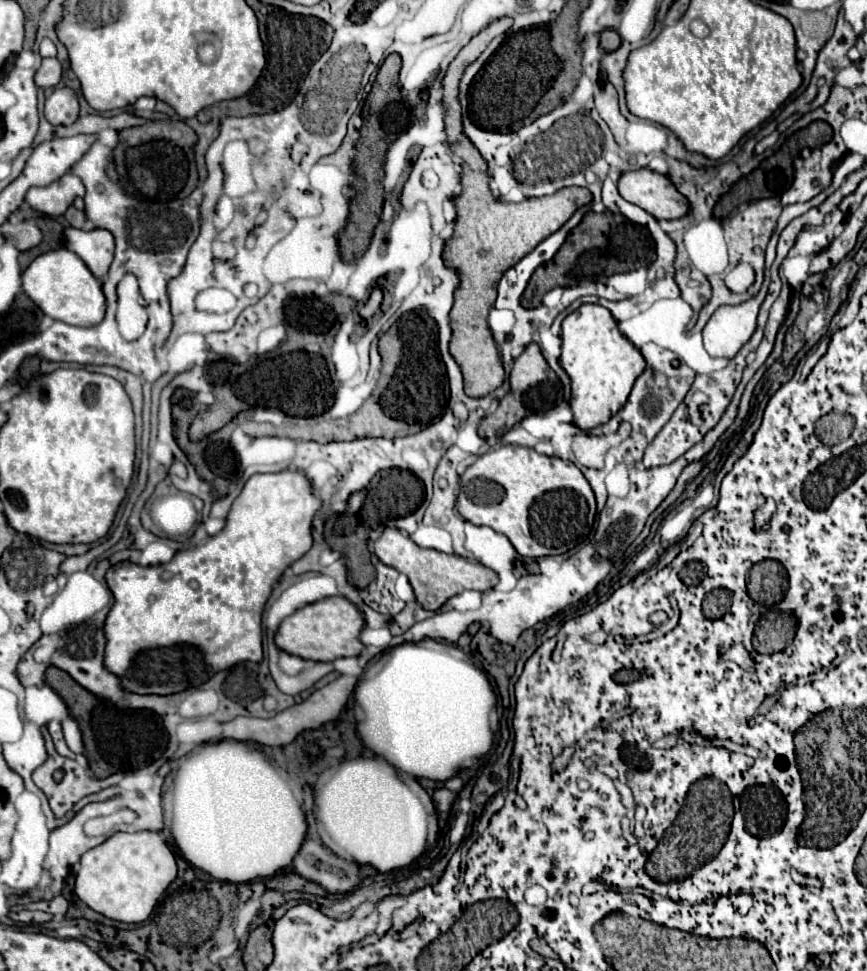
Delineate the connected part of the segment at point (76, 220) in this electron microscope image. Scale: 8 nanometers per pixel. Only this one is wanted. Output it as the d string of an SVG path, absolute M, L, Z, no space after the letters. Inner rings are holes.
M69 206L69 208L67 208L65 218L67 218L67 222L69 222L71 226L75 226L75 228L81 228L83 222L85 222L85 214L83 214L81 210L77 210L75 206Z

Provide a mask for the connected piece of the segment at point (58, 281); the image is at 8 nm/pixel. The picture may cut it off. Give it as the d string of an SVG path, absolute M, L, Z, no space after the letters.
M65 248L41 254L31 262L31 266L23 272L23 290L27 296L53 320L61 320L71 326L95 326L101 324L107 300L103 296L101 280L95 278L87 264L75 254Z

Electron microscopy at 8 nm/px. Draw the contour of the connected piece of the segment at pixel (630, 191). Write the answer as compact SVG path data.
M649 168L625 172L619 182L619 194L653 214L657 220L677 220L689 212L687 198L671 184L669 176Z

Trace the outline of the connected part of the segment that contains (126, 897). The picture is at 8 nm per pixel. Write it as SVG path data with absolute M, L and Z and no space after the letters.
M117 832L81 856L74 892L91 910L119 922L137 924L151 916L159 896L177 878L176 857L157 832Z

